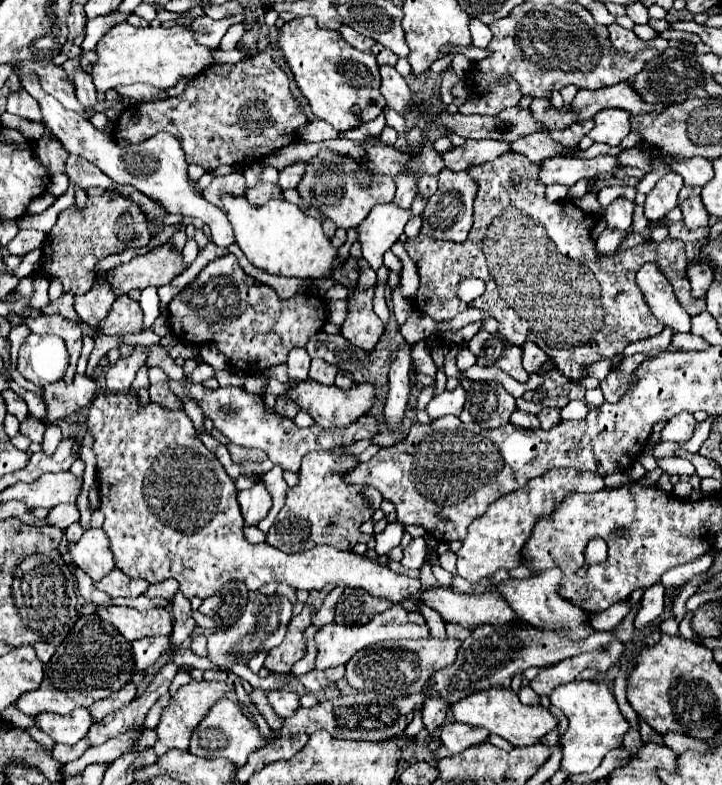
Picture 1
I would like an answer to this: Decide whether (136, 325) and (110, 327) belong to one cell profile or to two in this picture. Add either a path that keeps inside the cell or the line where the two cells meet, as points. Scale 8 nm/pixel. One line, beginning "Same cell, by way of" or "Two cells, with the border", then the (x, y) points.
Same cell, by way of (123, 329)

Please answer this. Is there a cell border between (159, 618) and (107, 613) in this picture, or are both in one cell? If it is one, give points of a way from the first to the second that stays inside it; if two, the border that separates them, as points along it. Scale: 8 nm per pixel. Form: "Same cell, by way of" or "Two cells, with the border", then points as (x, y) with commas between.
Same cell, by way of (132, 624)

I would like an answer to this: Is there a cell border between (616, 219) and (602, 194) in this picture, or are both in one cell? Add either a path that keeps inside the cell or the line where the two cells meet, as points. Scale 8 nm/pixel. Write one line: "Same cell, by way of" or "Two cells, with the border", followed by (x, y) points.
Two cells, with the border (606, 207), (608, 207), (613, 201), (615, 201), (615, 199), (618, 199), (619, 197), (625, 197), (625, 199), (631, 200), (631, 203), (634, 204)

